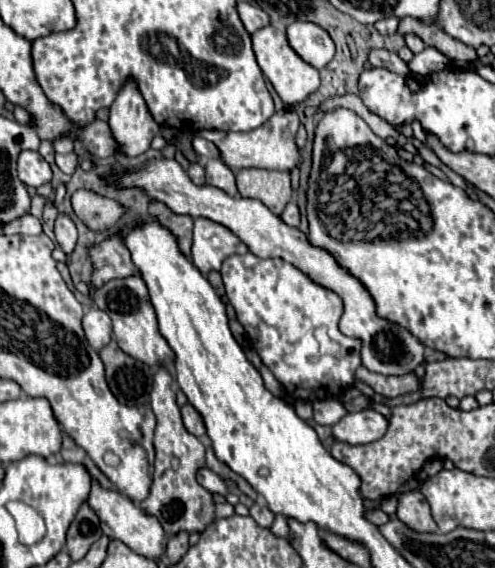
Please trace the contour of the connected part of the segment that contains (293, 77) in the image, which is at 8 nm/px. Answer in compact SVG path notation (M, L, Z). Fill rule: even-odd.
M268 25L264 29L260 29L258 33L252 35L252 45L254 45L254 53L256 53L256 61L264 73L264 77L272 83L272 87L276 89L276 93L280 95L280 99L294 107L298 103L304 103L312 93L318 91L320 87L320 75L318 71L304 63L296 53L294 49L288 45L288 39L286 39L286 33L284 31L278 31L276 27Z

